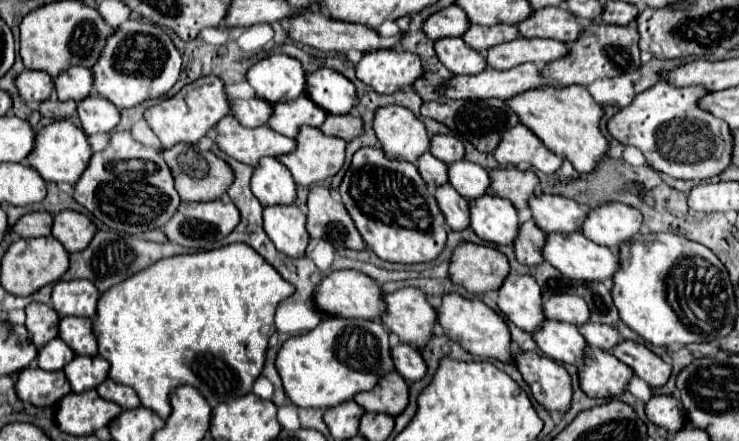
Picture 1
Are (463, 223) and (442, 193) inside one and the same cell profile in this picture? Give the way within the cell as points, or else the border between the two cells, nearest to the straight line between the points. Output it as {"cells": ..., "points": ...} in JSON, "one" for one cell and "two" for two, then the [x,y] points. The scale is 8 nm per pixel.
{"cells":"one","points":[[454,208]]}

